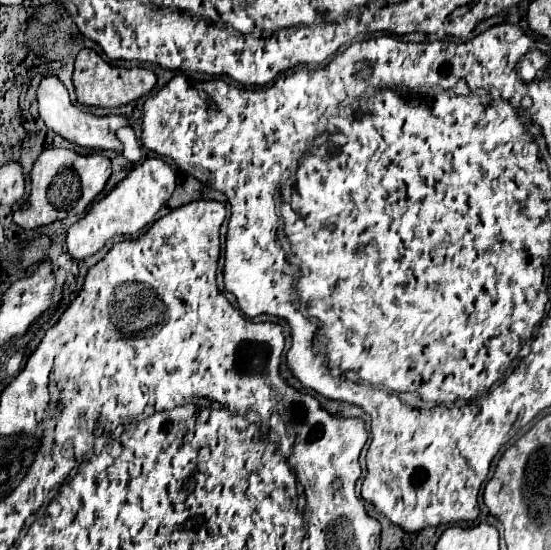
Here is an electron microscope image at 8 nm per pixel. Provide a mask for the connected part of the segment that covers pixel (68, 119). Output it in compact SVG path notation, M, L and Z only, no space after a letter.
M48 75L42 79L40 87L38 87L38 109L40 109L40 117L42 121L56 131L58 135L62 135L64 139L80 145L80 147L92 147L92 149L100 149L100 147L110 147L112 151L122 151L122 143L116 137L116 131L120 127L130 125L130 121L124 115L106 115L106 117L96 117L92 113L86 113L82 109L78 109L70 99L68 99L68 91L66 87L60 83L58 77Z

